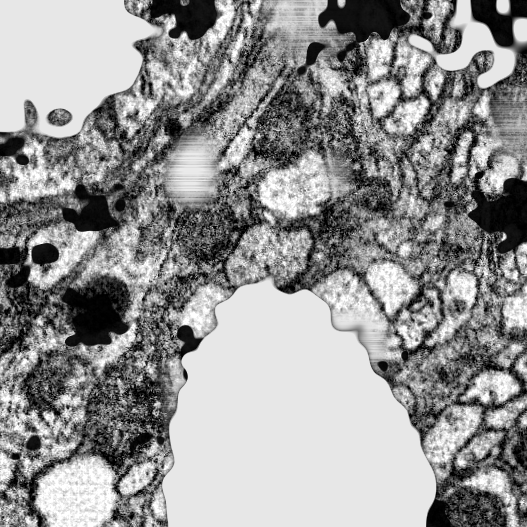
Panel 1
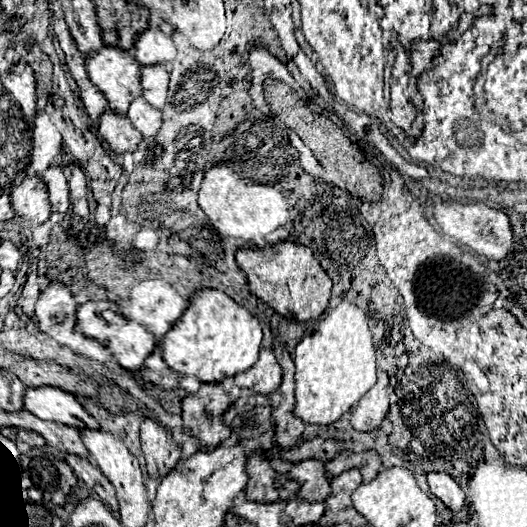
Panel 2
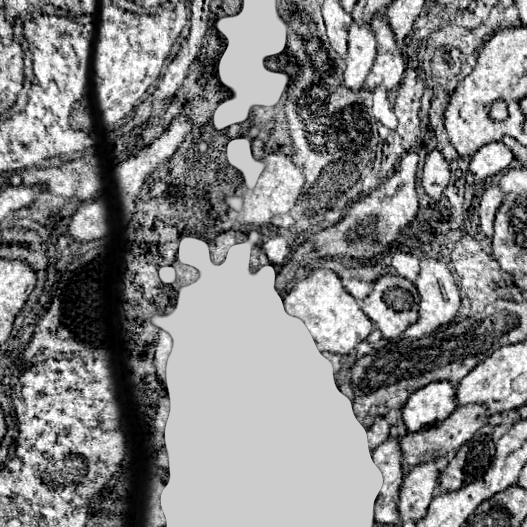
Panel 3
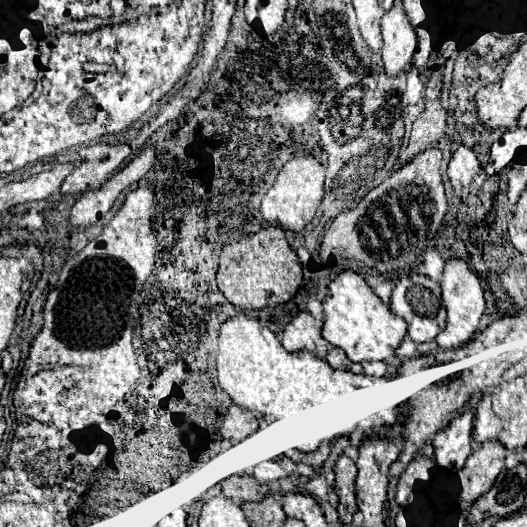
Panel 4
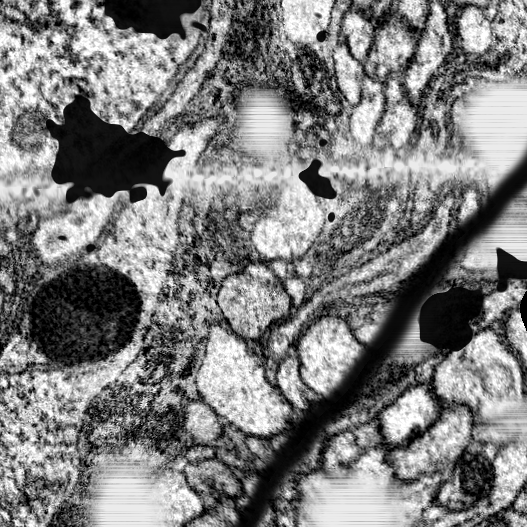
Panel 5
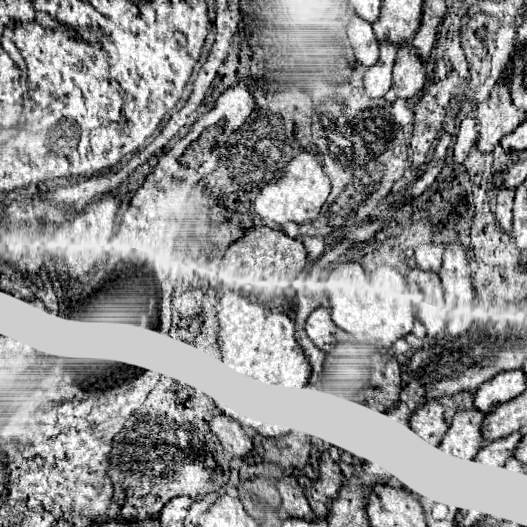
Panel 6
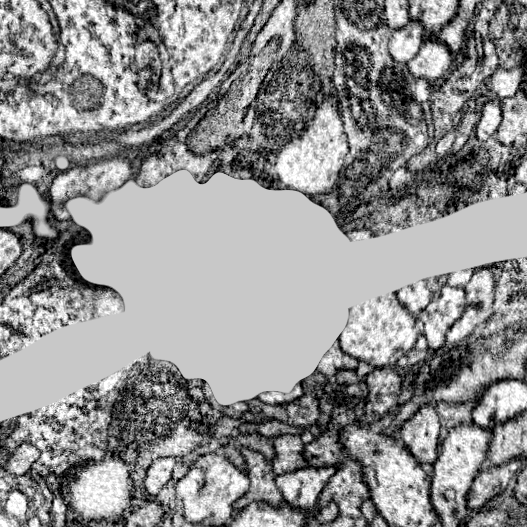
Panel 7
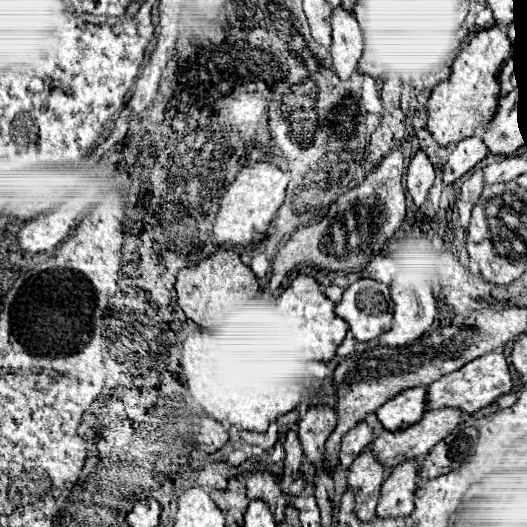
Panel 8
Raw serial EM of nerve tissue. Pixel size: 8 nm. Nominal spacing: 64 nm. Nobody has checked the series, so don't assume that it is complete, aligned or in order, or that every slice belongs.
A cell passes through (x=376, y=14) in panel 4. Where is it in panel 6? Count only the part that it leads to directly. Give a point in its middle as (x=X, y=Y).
(x=364, y=41)

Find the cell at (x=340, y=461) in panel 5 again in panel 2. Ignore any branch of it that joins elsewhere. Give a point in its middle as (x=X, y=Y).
(x=159, y=452)

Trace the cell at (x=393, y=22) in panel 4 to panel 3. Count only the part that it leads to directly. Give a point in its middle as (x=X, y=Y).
(x=362, y=51)

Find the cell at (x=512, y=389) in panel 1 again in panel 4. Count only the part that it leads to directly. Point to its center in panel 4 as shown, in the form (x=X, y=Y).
(x=452, y=448)

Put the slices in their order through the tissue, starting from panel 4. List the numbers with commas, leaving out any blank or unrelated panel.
4, 8, 3, 5, 6, 7, 2, 1

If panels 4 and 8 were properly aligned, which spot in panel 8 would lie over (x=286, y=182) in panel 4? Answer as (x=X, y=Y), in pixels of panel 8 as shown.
(x=238, y=199)

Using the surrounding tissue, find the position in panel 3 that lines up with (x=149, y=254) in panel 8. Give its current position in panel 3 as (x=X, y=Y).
(x=148, y=233)

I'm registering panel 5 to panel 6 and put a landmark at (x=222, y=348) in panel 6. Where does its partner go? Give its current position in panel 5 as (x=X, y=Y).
(x=198, y=366)

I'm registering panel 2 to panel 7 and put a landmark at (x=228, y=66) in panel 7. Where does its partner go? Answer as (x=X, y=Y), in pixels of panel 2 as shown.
(x=331, y=101)

